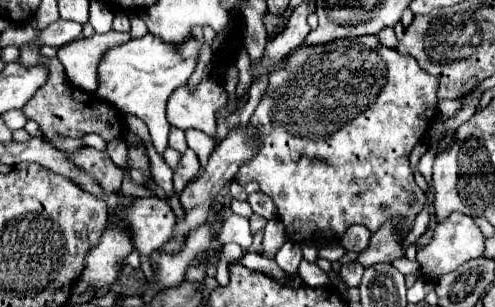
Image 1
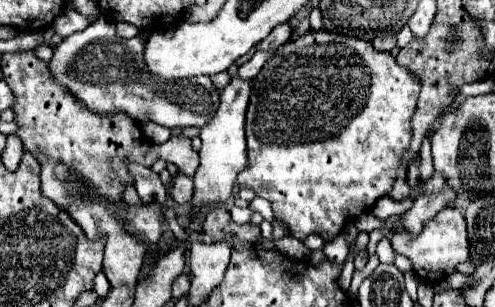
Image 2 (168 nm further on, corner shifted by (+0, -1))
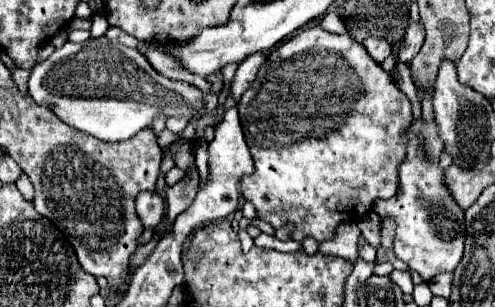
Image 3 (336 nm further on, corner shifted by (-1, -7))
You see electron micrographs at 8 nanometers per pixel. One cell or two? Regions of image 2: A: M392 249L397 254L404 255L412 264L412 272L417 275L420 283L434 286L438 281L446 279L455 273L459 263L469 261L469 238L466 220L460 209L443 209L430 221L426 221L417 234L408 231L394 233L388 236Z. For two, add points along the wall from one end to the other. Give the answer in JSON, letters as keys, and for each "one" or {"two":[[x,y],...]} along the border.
{"A":"one"}

